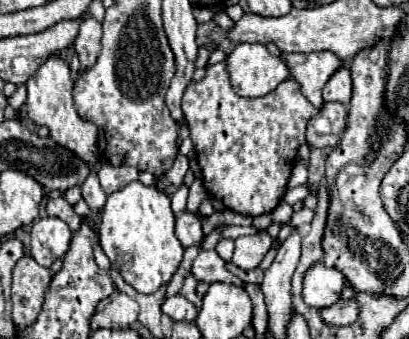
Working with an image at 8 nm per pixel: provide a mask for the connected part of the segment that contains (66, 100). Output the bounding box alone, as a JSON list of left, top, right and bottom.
[27,55,99,165]

